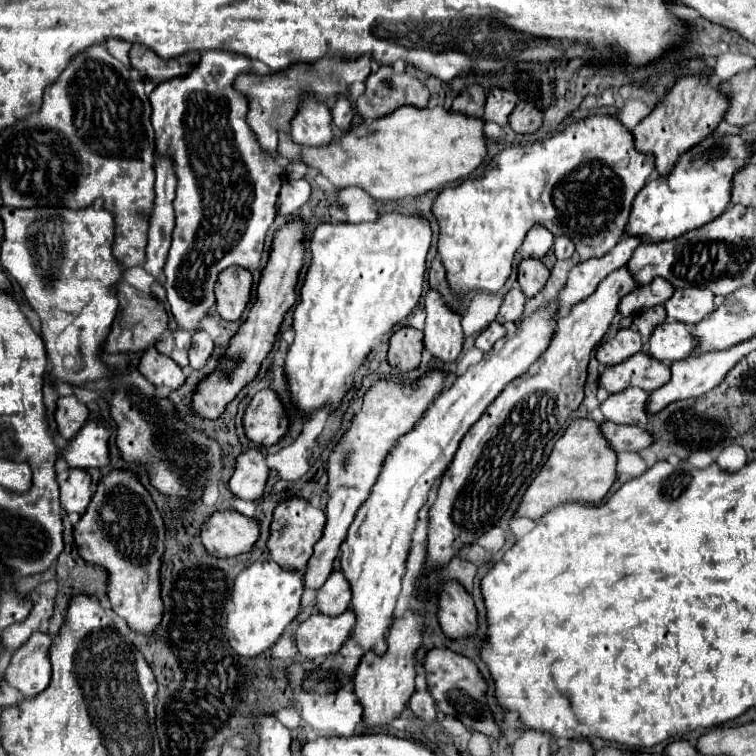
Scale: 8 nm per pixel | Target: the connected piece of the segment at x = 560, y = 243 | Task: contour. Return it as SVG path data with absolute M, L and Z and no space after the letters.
M568 237L554 239L554 253L558 259L570 259L574 255L574 243Z

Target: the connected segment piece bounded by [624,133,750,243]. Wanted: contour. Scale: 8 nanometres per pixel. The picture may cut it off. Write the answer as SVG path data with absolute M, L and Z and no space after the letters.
M726 135L714 145L714 137L706 137L702 145L686 151L678 159L678 165L668 177L658 177L650 181L634 199L632 213L626 223L626 235L638 237L642 243L660 243L666 239L682 237L684 233L698 229L726 211L730 203L730 185L734 173L746 165L750 157L748 141L738 135Z

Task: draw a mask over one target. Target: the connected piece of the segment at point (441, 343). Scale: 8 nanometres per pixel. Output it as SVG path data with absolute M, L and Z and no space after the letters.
M430 287L426 293L426 327L424 345L432 357L442 361L454 361L462 351L464 331L460 325L460 313L452 311L440 297L440 293Z

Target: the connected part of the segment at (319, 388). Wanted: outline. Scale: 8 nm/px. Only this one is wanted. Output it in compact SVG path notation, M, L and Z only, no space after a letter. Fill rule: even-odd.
M386 213L376 223L322 223L310 235L310 267L306 271L300 303L294 309L296 337L286 357L286 379L292 391L292 403L302 413L312 413L322 405L338 407L344 393L352 387L348 379L366 355L374 341L392 331L418 305L422 295L426 255L432 241L430 225L424 217L402 213Z

